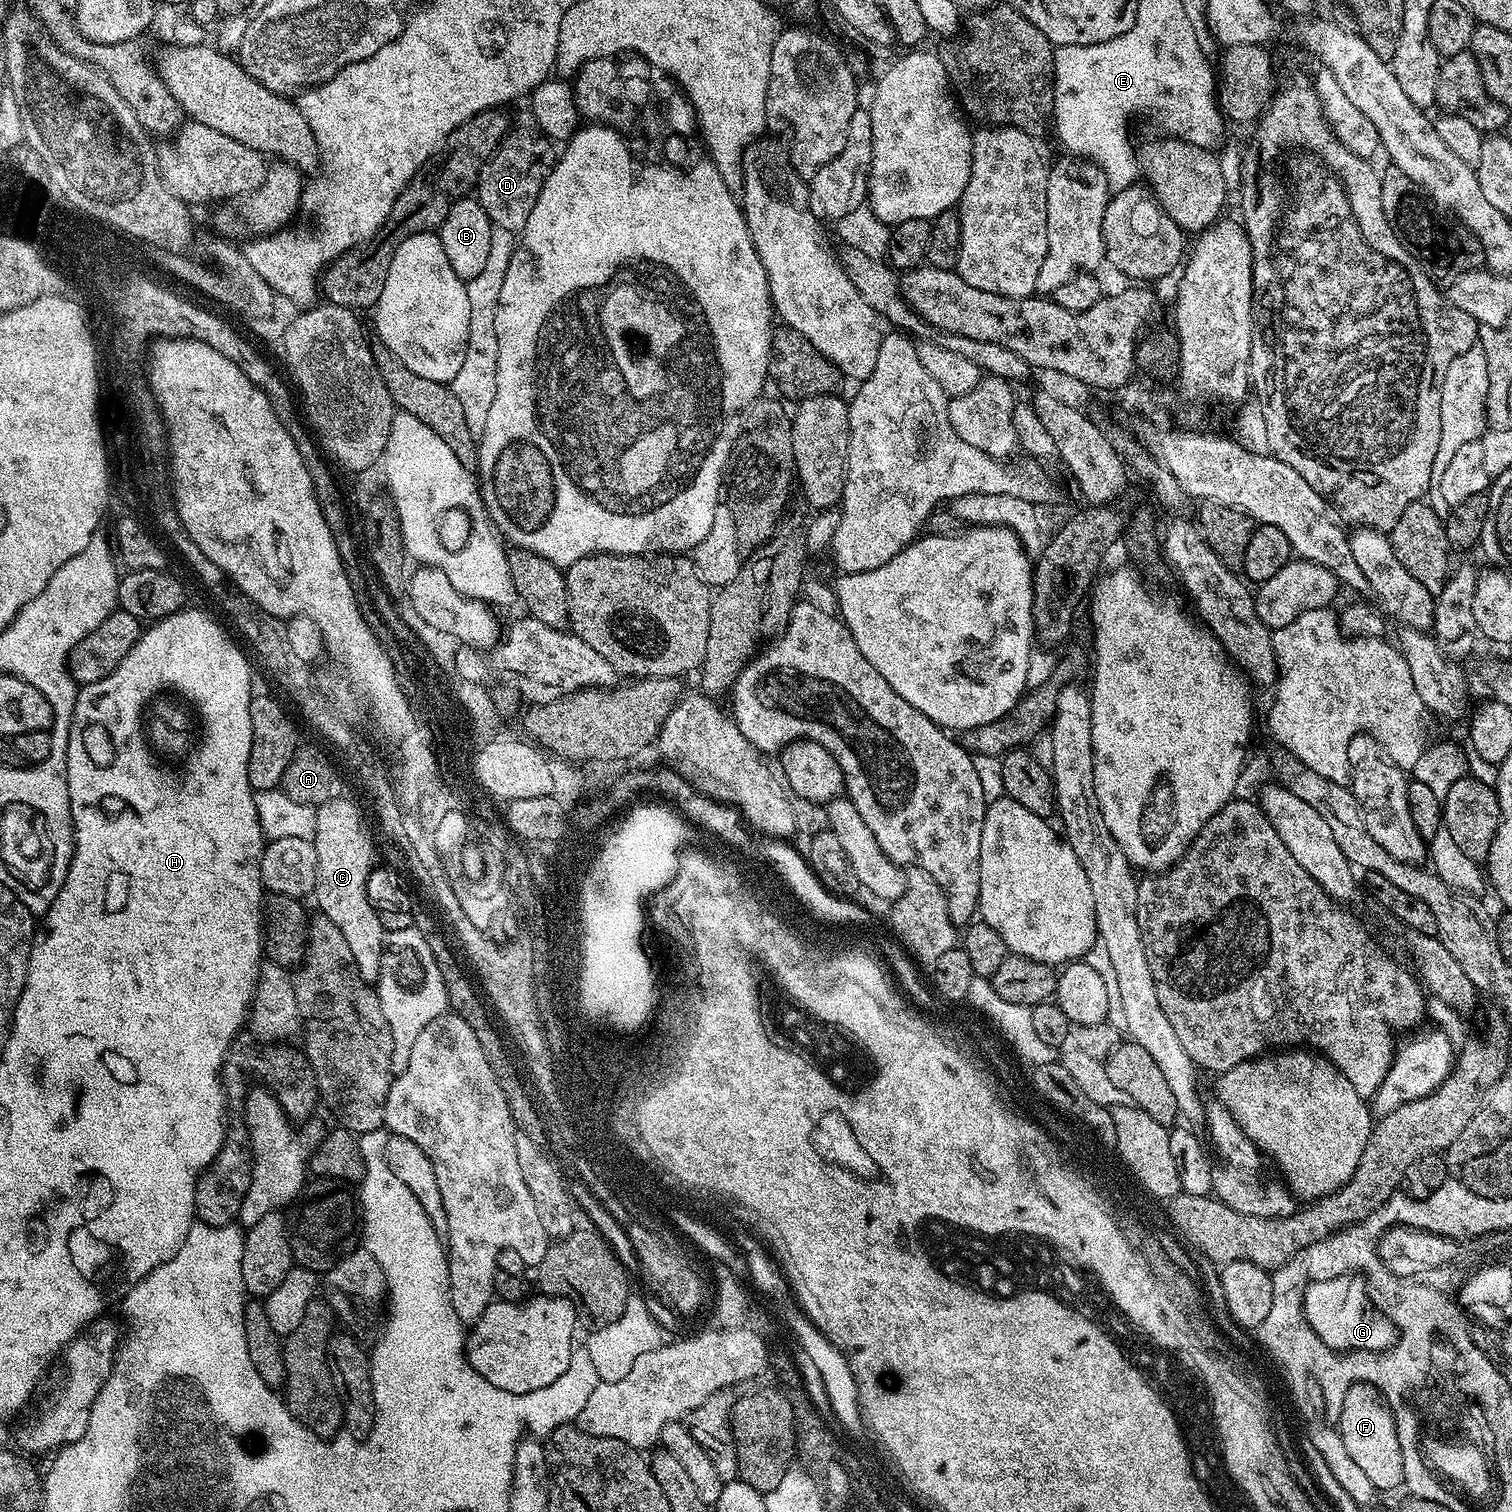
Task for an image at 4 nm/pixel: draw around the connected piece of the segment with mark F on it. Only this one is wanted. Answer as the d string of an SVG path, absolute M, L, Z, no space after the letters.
M1349 1384L1338 1417L1338 1430L1342 1434L1342 1442L1346 1442L1350 1458L1354 1458L1357 1466L1381 1493L1388 1492L1391 1488L1399 1489L1403 1485L1402 1444L1398 1442L1392 1408L1380 1395L1375 1384Z

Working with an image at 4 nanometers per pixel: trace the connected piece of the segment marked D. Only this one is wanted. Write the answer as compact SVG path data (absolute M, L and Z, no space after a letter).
M509 131L507 137L500 141L496 147L496 153L484 163L480 171L480 178L476 182L474 189L475 199L479 200L482 210L486 210L486 214L491 218L493 225L498 228L505 228L514 234L523 232L526 226L526 218L530 218L532 207L536 201L536 197L540 194L541 181L532 177L532 172L540 172L547 174L551 168L556 165L558 152L553 141L539 131L532 132L516 132Z

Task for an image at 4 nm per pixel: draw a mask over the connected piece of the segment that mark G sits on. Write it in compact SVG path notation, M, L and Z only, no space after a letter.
M1348 1267L1346 1275L1334 1274L1334 1278L1307 1288L1303 1294L1306 1330L1314 1336L1318 1350L1324 1348L1332 1357L1356 1354L1356 1360L1384 1360L1402 1346L1402 1328L1392 1324L1392 1314L1366 1296L1362 1278L1360 1268Z

